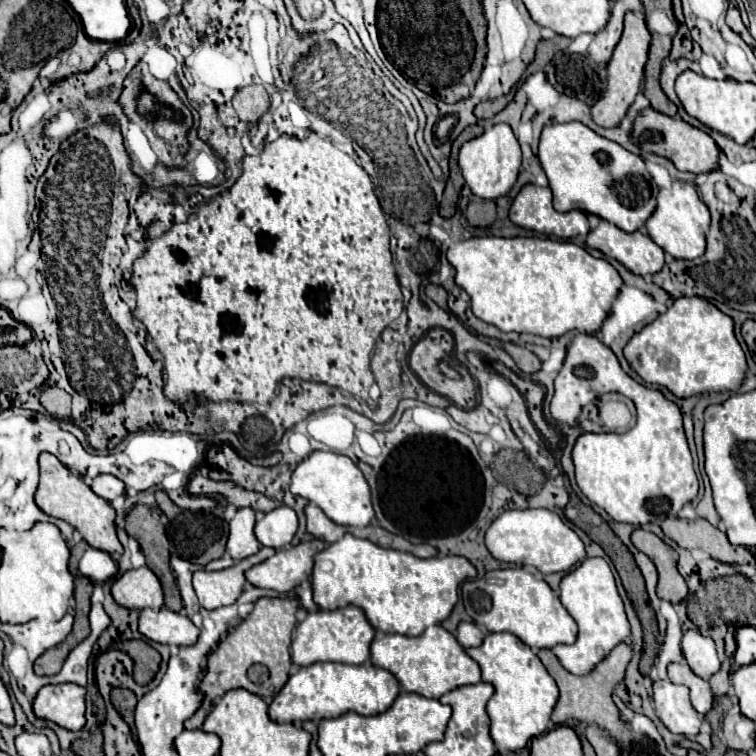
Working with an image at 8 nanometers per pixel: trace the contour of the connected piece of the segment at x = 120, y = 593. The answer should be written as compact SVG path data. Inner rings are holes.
M148 566L124 572L112 584L112 596L124 608L160 610L164 606L160 580Z

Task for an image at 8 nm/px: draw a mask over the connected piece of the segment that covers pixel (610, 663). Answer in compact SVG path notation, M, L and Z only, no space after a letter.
M622 642L616 648L612 648L612 652L600 664L596 664L596 668L592 672L588 672L584 676L576 676L576 674L568 672L550 650L540 650L538 658L542 660L542 664L546 666L546 670L550 672L550 676L556 680L556 684L560 688L560 698L552 712L554 722L560 724L568 718L578 718L586 724L596 724L596 726L608 730L610 736L616 736L616 738L626 736L626 728L618 716L618 708L612 704L612 690L624 678L624 668L626 668L628 660L632 658L632 648L628 644Z

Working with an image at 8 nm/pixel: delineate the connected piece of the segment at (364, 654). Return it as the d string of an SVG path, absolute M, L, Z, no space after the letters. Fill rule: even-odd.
M344 606L332 612L310 612L294 628L294 638L290 646L290 656L296 666L308 666L314 662L344 662L362 664L368 660L370 642L374 638L374 628L368 624L364 612L358 606Z

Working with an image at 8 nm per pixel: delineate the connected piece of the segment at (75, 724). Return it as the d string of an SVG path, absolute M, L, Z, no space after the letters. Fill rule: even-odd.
M78 684L44 686L36 694L32 708L36 718L56 722L66 730L80 730L84 726L84 694L86 688Z

